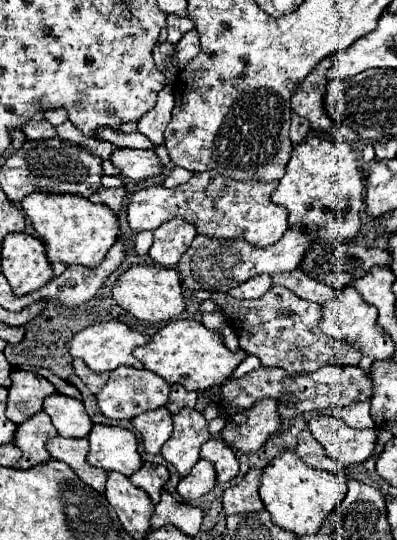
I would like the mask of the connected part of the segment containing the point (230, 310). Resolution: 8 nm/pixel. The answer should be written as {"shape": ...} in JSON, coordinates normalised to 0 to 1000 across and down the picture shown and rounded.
{"shape":[[[685,530],[650,556],[589,556],[579,544],[559,541],[539,541],[529,552],[584,596],[599,619],[605,644],[650,659],[665,681],[715,681],[720,693],[736,696],[796,689],[826,674],[902,678],[907,670],[902,648],[892,648],[877,633],[856,633],[836,622],[821,622],[806,611],[806,563],[756,556],[715,530]]]}

